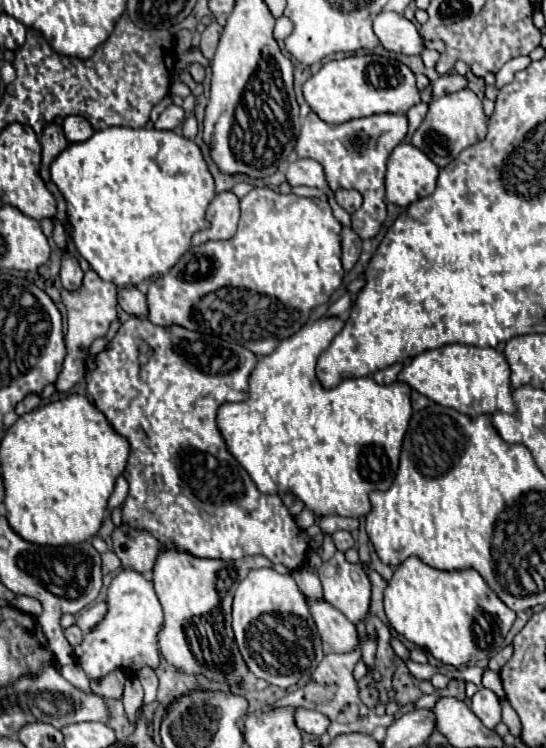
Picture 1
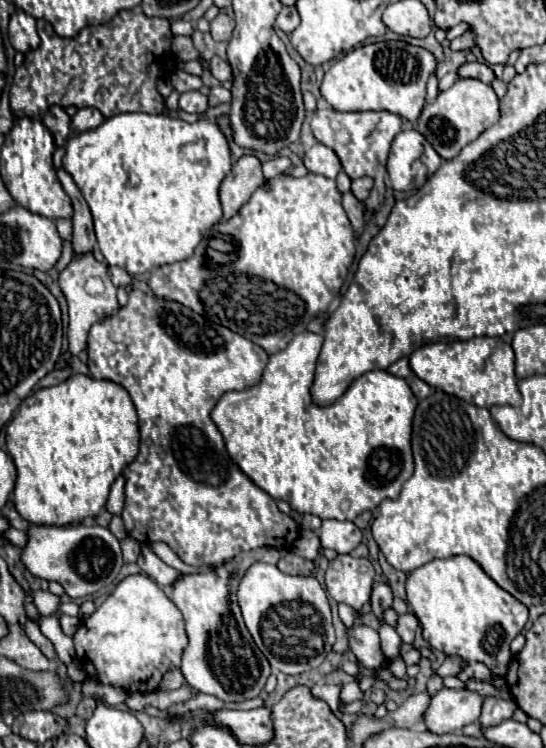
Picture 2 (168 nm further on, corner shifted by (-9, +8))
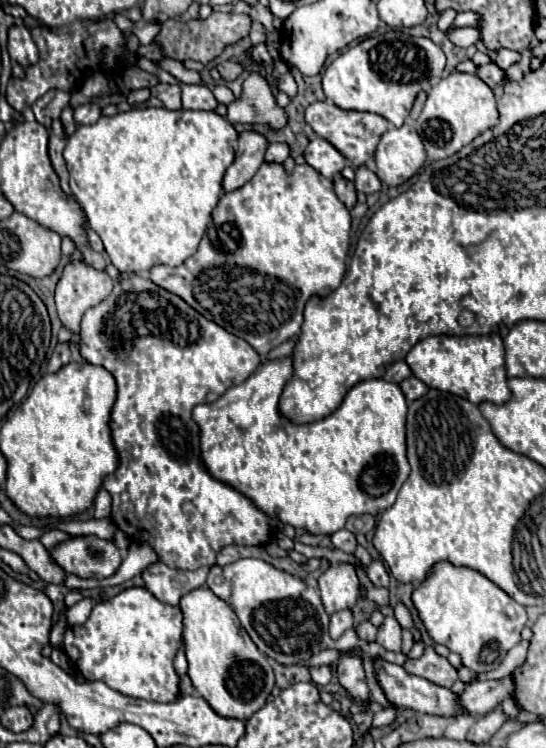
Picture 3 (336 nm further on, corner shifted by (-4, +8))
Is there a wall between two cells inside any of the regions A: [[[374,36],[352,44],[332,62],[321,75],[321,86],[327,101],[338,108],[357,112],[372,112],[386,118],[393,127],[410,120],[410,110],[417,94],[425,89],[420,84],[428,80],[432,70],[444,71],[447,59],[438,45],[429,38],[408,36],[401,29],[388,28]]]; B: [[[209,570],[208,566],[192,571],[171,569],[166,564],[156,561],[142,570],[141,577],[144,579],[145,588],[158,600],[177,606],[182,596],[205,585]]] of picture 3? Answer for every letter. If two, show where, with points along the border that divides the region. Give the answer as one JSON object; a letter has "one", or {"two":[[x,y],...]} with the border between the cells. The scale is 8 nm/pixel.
{"A":"one","B":"one"}

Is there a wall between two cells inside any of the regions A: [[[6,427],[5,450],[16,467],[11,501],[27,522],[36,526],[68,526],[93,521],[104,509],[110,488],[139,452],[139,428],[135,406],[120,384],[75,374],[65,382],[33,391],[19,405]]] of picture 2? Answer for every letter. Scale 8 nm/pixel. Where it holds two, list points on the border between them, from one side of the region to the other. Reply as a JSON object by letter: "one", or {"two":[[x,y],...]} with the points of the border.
{"A":"one"}

